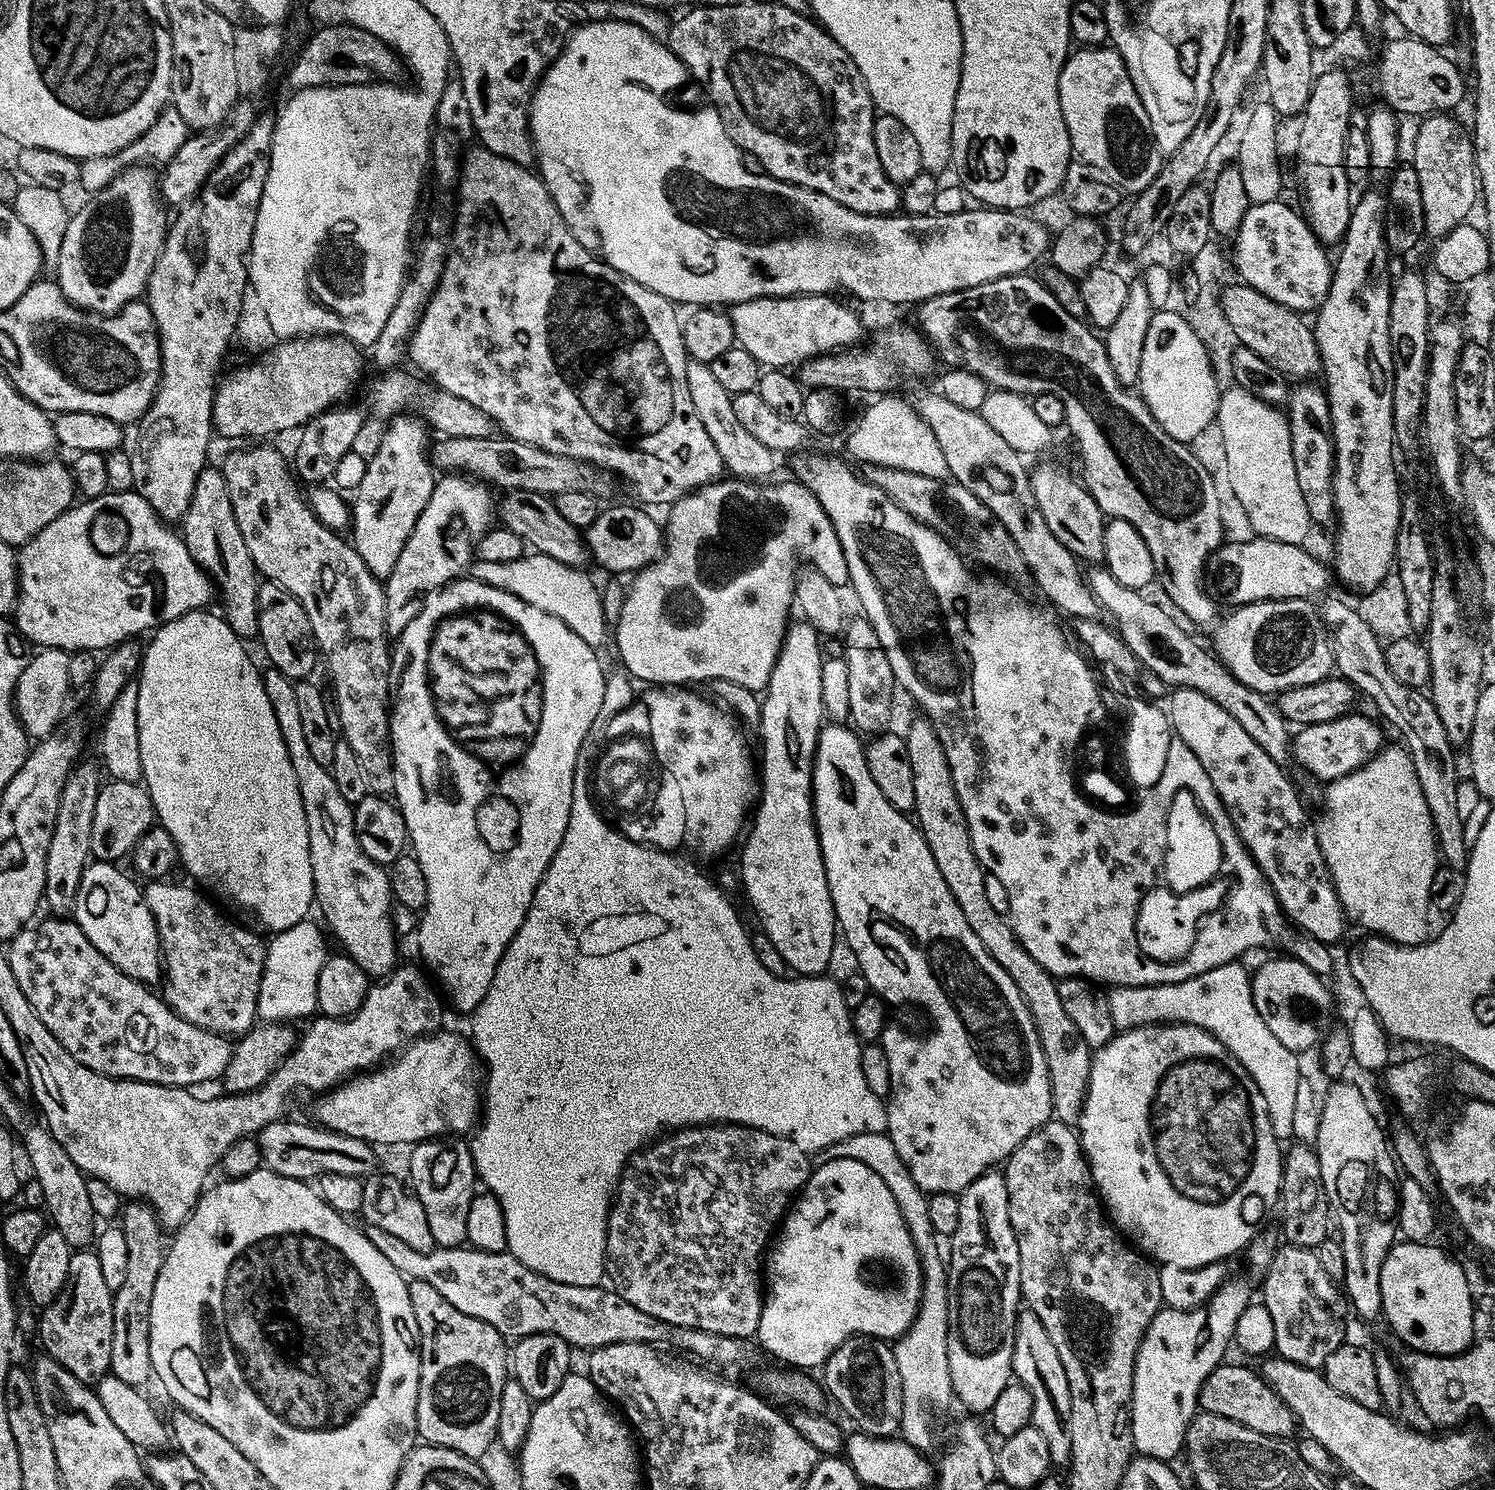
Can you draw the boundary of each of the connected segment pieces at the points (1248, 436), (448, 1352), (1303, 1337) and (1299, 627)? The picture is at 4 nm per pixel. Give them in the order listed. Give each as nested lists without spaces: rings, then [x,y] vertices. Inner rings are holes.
[[[1231,387],[1221,391],[1215,418],[1226,442],[1231,485],[1257,537],[1303,545],[1310,521],[1306,502],[1302,502],[1302,490],[1298,490],[1298,474],[1294,474],[1294,454],[1290,454],[1287,415],[1279,407],[1260,400],[1246,388]]]
[[[408,1280],[408,1293],[414,1306],[420,1354],[416,1402],[419,1439],[463,1456],[480,1458],[497,1439],[502,1386],[510,1376],[510,1352],[505,1337],[494,1326],[454,1310],[430,1282]]]
[[[1289,1243],[1277,1247],[1262,1283],[1262,1303],[1274,1322],[1275,1355],[1303,1368],[1323,1369],[1326,1358],[1346,1340],[1344,1319],[1350,1316],[1350,1305],[1341,1285],[1326,1274],[1313,1249]]]
[[[1311,599],[1263,600],[1257,604],[1241,604],[1232,613],[1215,625],[1211,647],[1221,662],[1232,671],[1234,678],[1246,686],[1265,694],[1279,694],[1288,688],[1306,686],[1333,675],[1332,644],[1324,629],[1321,609],[1312,605]]]

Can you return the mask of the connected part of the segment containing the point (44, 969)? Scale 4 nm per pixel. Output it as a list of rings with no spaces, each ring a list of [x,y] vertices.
[[[52,918],[56,920],[44,920],[37,928],[33,926],[25,926],[21,928],[17,936],[12,937],[6,944],[6,955],[10,962],[10,970],[14,970],[14,978],[18,978],[18,986],[22,986],[22,994],[26,994],[26,1002],[30,1002],[30,1006],[34,1006],[34,1010],[38,1014],[38,1018],[46,1026],[46,1030],[50,1030],[50,1034],[54,1034],[54,1038],[58,1038],[58,1042],[62,1042],[62,1046],[66,1046],[66,1050],[78,1062],[82,1062],[82,1066],[86,1066],[90,1070],[94,1070],[103,1076],[113,1076],[115,1080],[141,1080],[142,1082],[150,1082],[151,1084],[165,1084],[171,1088],[187,1088],[191,1089],[192,1084],[208,1084],[211,1080],[219,1081],[227,1064],[232,1058],[233,1041],[227,1035],[211,1032],[208,1028],[199,1028],[197,1024],[192,1024],[186,1018],[182,1018],[173,1010],[165,1001],[156,993],[152,993],[153,989],[147,984],[141,984],[140,981],[130,978],[126,974],[122,974],[122,970],[118,970],[106,959],[103,954],[95,948],[90,942],[90,938],[86,938],[86,934],[82,934],[82,930],[77,926],[75,919],[72,918]]]

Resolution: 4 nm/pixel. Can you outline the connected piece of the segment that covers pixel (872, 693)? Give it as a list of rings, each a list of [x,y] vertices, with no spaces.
[[[858,616],[853,621],[851,619],[845,627],[843,640],[844,651],[842,654],[846,659],[848,668],[851,725],[863,735],[879,735],[890,726],[888,724],[892,718],[894,690],[897,691],[898,688],[893,670],[890,667],[890,660],[886,658],[885,648],[867,617]]]

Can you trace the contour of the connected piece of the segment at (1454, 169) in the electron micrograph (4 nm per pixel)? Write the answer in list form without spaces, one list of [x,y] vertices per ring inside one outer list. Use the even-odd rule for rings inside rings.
[[[1445,113],[1423,117],[1412,150],[1412,167],[1418,174],[1422,191],[1424,232],[1426,236],[1436,236],[1435,238],[1443,238],[1465,223],[1479,197],[1475,141],[1471,133],[1467,133],[1452,117],[1454,116]]]

